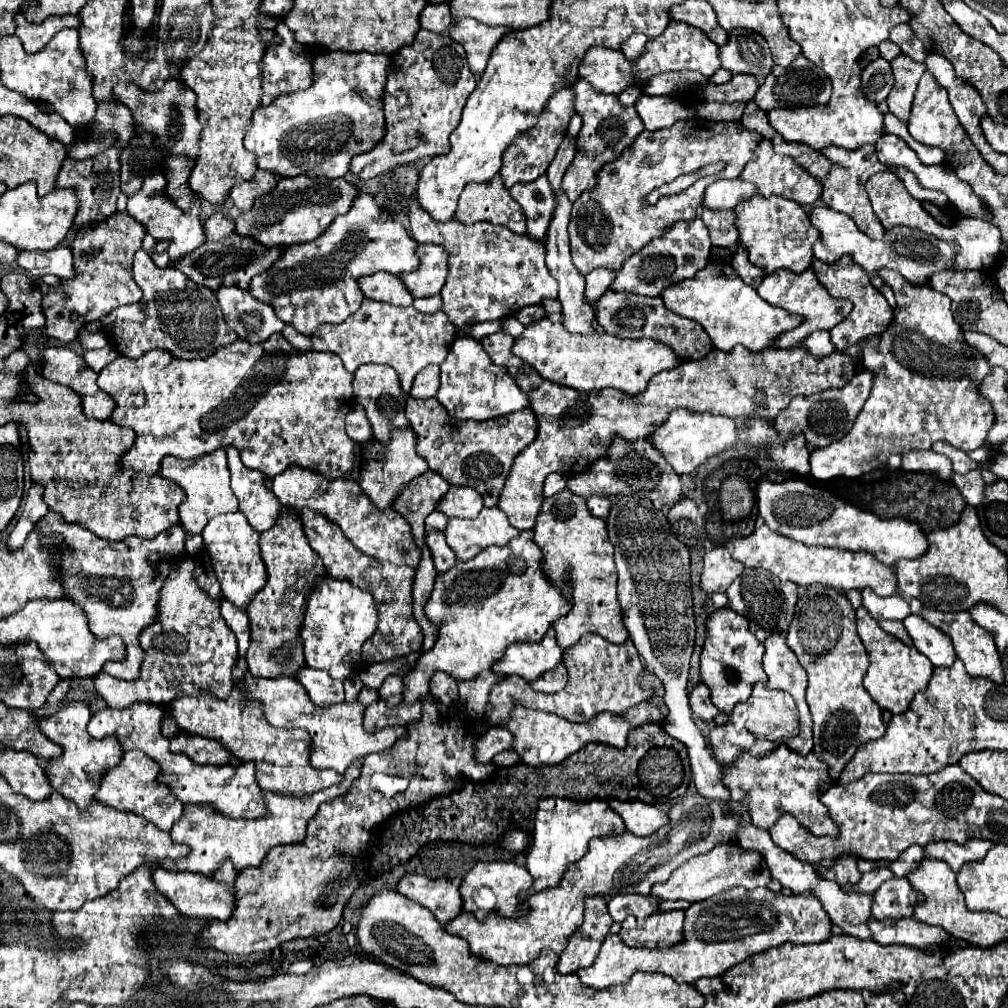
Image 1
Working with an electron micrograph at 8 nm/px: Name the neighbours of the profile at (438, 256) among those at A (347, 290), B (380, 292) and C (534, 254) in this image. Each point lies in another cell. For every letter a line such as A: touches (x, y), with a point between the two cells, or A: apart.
A: touches (418, 265)
B: touches (407, 287)
C: touches (446, 261)

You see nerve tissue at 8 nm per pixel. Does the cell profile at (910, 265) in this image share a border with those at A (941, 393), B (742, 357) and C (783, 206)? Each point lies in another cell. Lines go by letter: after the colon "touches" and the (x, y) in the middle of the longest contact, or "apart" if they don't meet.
A: touches (903, 276)
B: apart
C: touches (818, 232)

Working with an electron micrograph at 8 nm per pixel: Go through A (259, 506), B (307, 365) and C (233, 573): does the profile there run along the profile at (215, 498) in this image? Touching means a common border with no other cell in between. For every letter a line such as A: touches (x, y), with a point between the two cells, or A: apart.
A: touches (230, 480)
B: touches (187, 459)
C: touches (216, 515)

